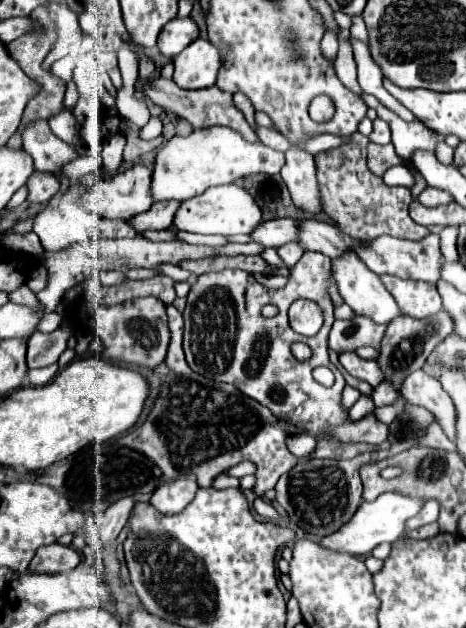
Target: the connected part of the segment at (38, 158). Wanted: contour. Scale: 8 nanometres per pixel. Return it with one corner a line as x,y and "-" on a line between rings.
44,120
32,122
22,136
24,136
24,150
30,152
36,170
44,172
62,170
64,164
78,158
74,146
62,142

